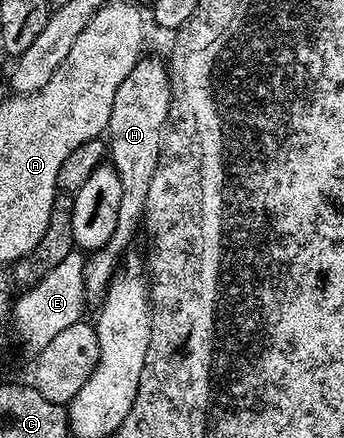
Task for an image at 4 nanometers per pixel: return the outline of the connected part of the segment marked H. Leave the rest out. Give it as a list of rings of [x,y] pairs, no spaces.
[[[143,56],[134,69],[126,75],[114,97],[114,109],[108,122],[106,143],[108,157],[122,181],[122,200],[118,207],[118,220],[114,234],[107,245],[91,252],[85,258],[85,278],[92,279],[92,289],[103,294],[117,274],[120,260],[129,250],[128,245],[134,231],[143,224],[146,198],[149,196],[150,181],[157,168],[163,143],[164,128],[167,126],[169,106],[172,104],[171,72],[167,64],[156,57]]]

